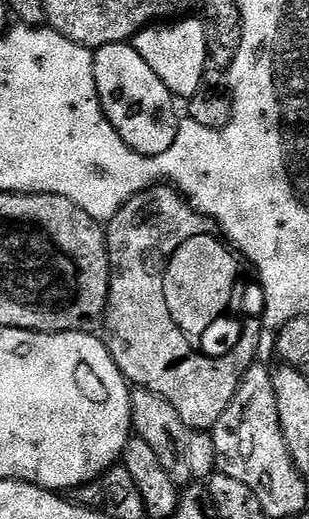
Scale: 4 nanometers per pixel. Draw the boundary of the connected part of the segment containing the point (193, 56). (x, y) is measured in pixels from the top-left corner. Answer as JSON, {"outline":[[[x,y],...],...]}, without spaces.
{"outline":[[[187,16],[166,24],[152,24],[135,35],[133,45],[141,60],[157,72],[161,84],[165,84],[176,99],[190,100],[209,73],[207,28],[198,17]]]}

